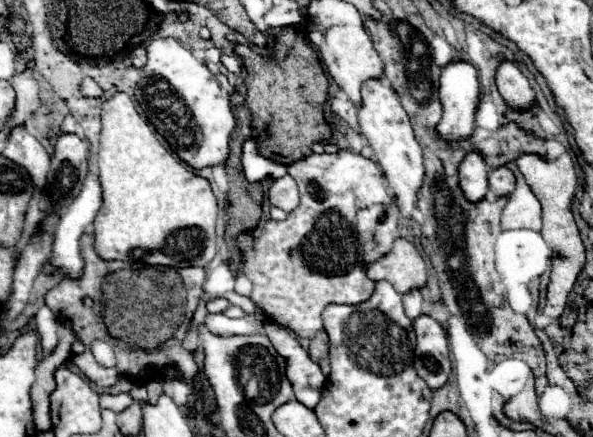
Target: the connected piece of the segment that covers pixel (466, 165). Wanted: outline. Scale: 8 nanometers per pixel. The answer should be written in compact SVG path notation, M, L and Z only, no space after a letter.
M470 151L460 163L460 187L472 203L484 199L488 191L488 165L478 151Z

